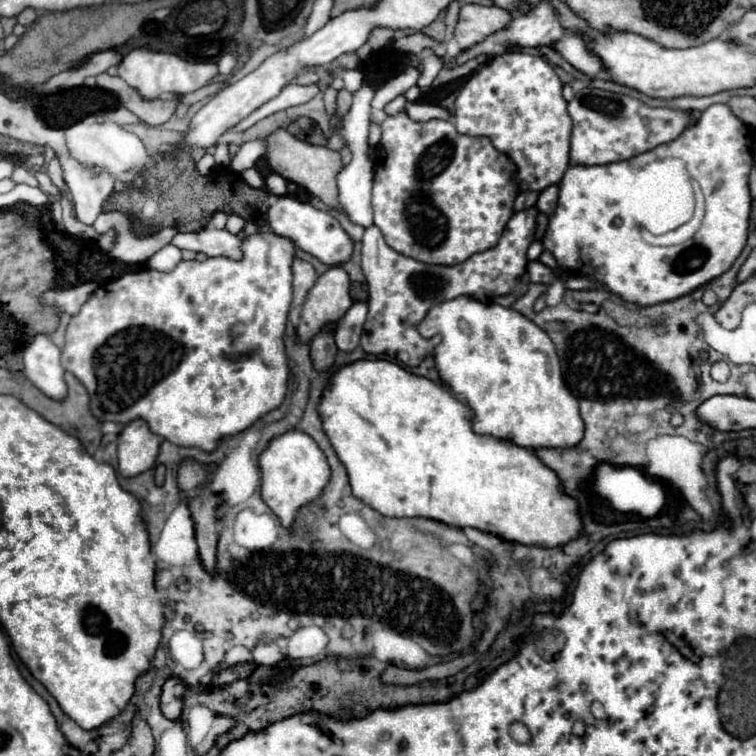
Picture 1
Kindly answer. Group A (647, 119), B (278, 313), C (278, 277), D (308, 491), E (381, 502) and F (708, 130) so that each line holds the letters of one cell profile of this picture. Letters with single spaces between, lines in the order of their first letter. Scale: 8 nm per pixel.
A
B C
D
E
F

